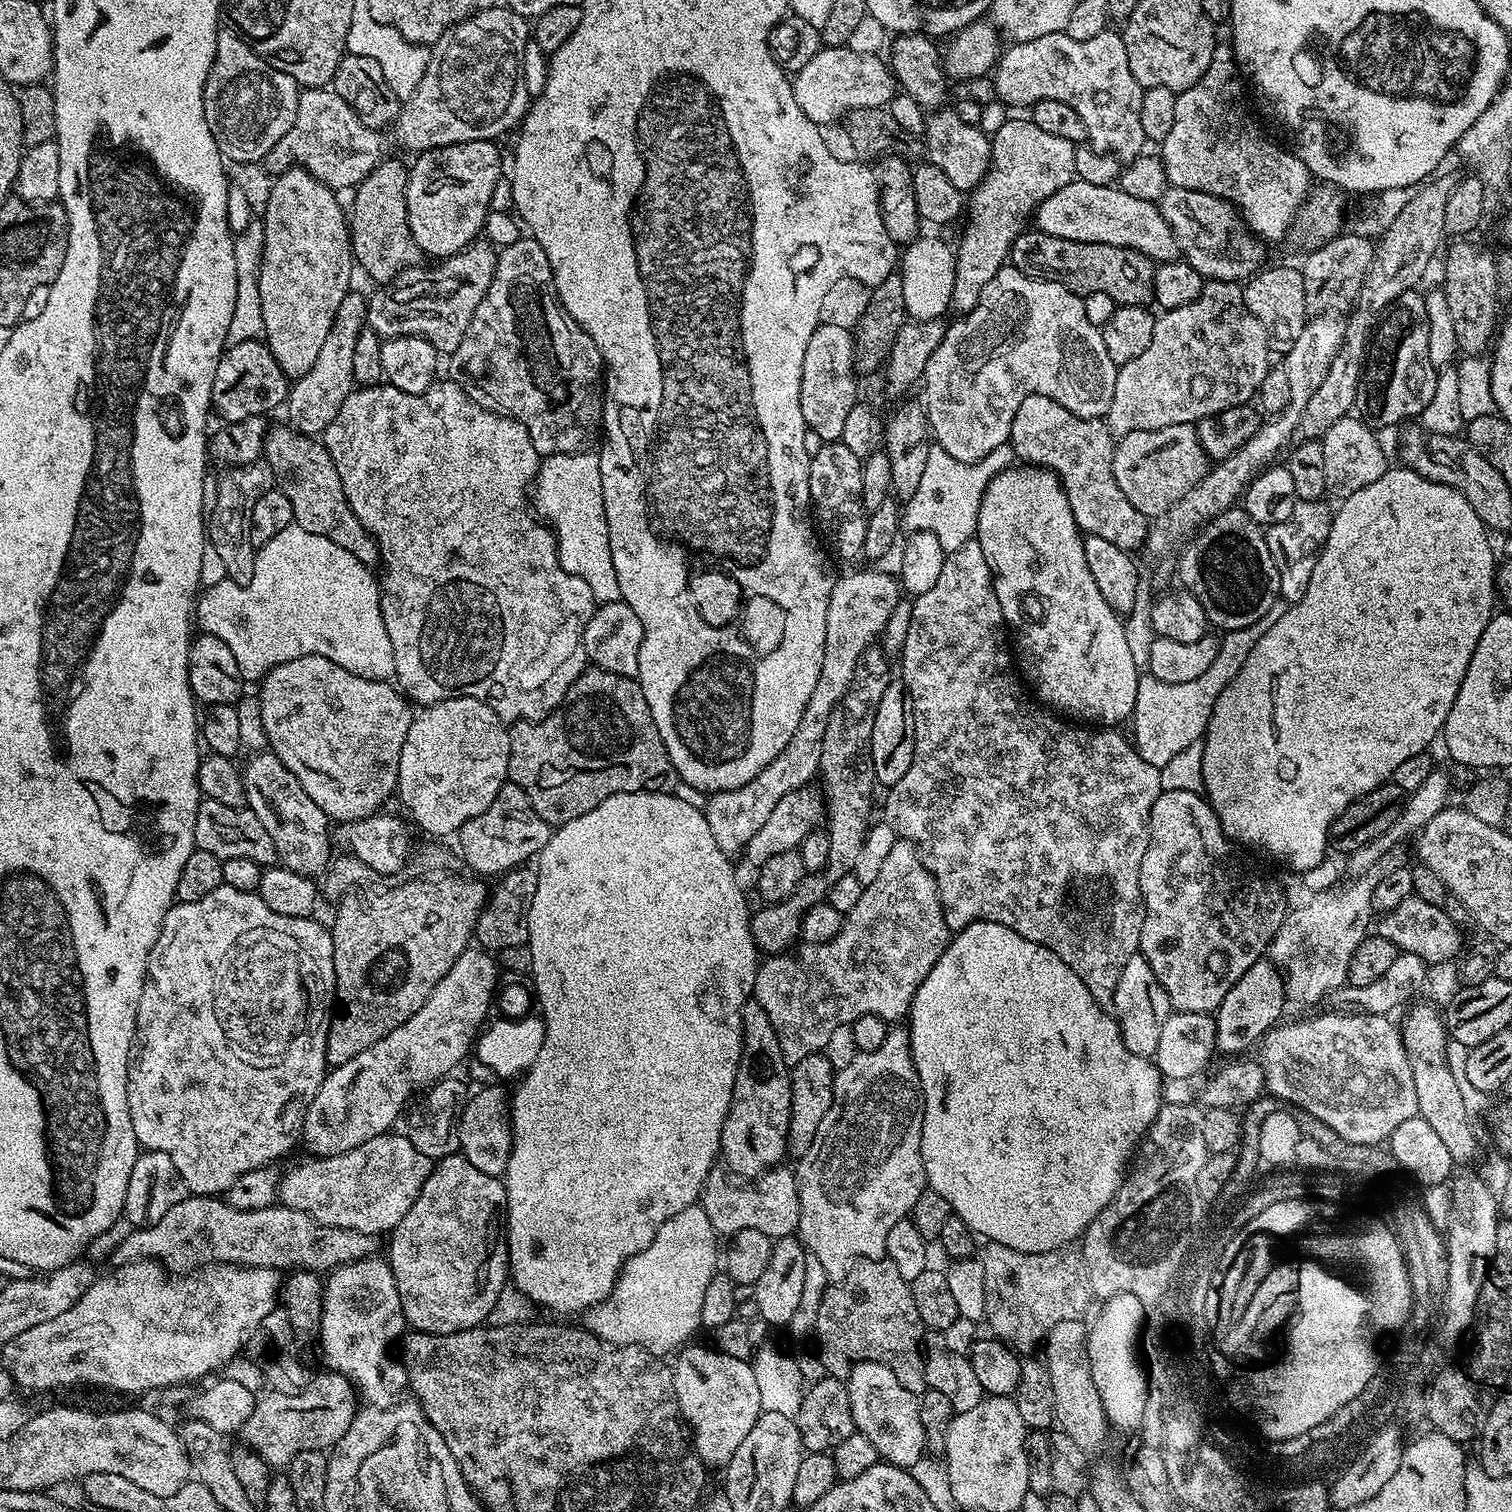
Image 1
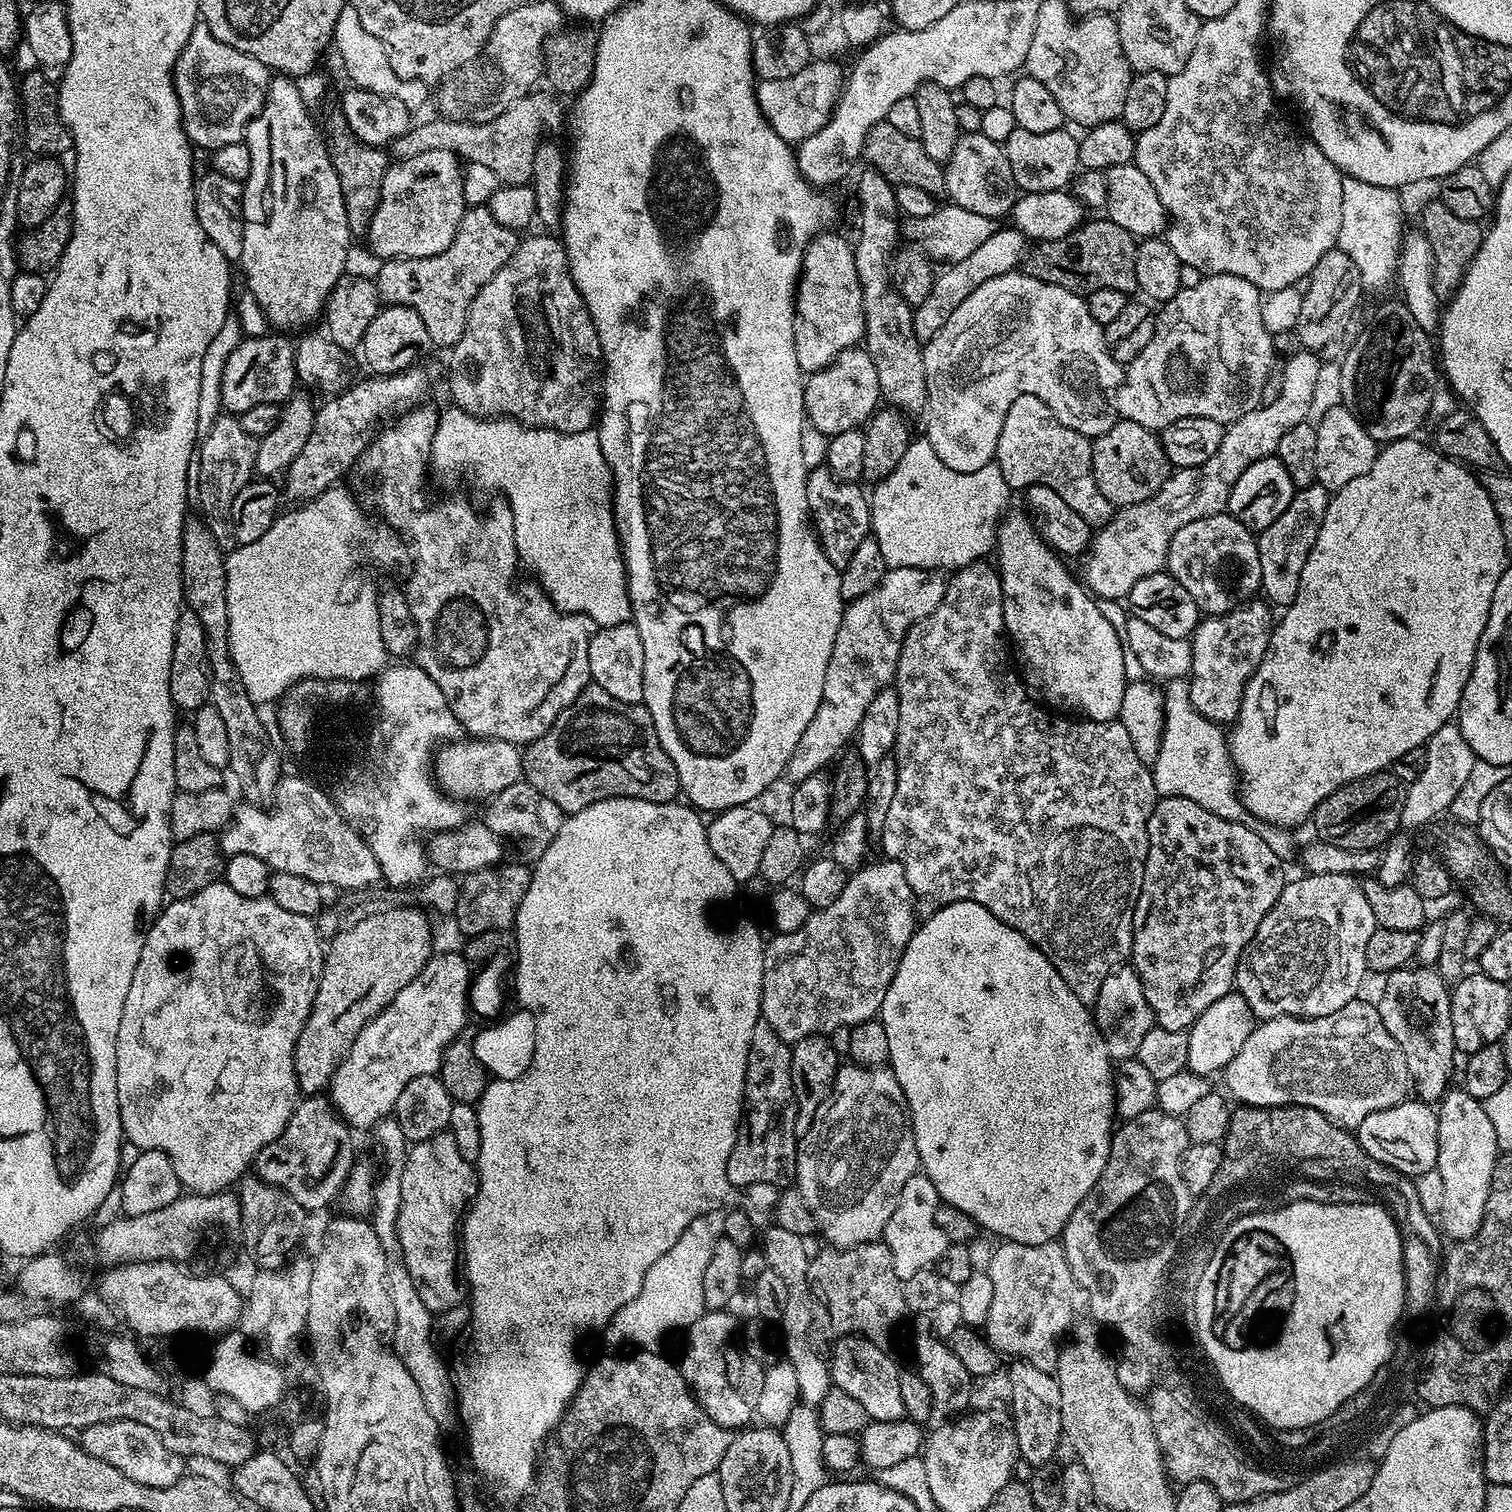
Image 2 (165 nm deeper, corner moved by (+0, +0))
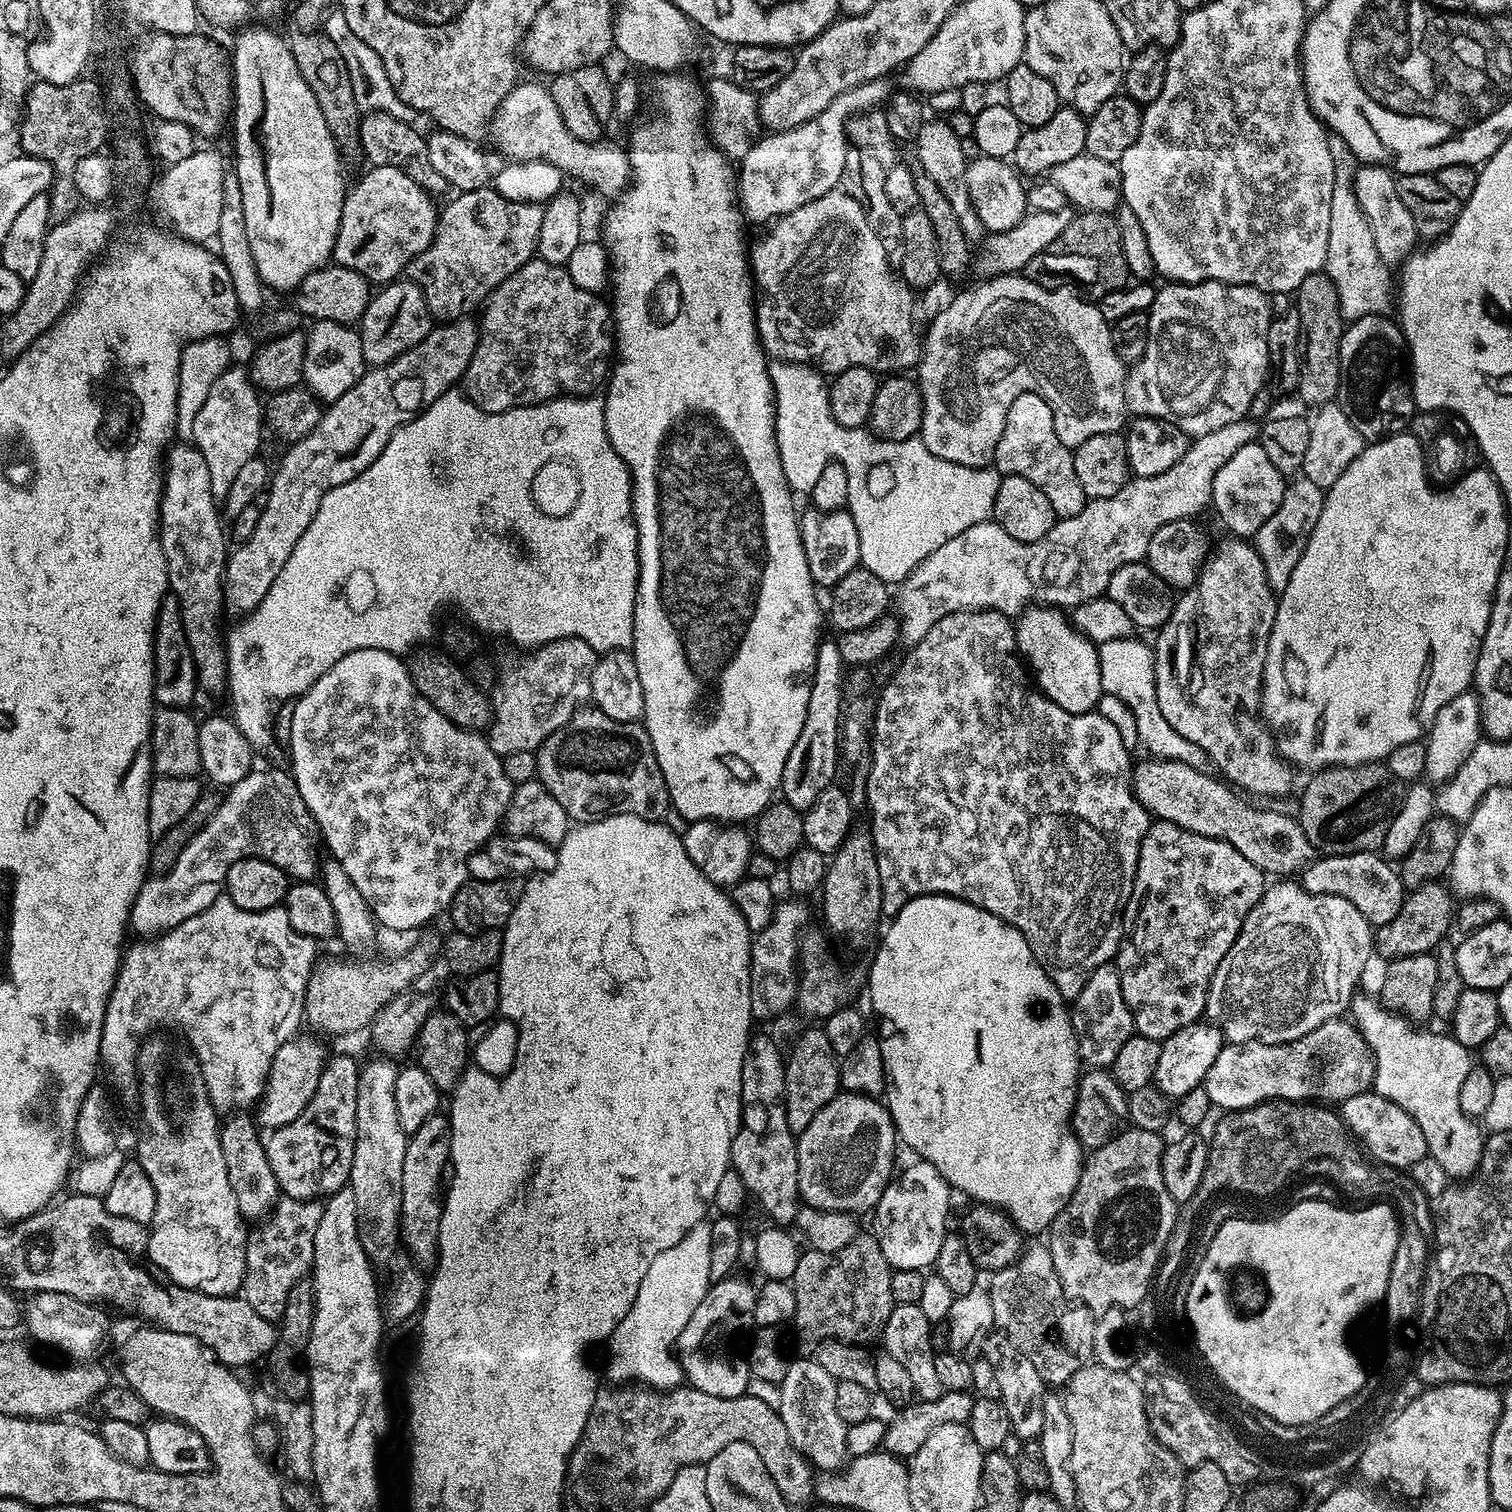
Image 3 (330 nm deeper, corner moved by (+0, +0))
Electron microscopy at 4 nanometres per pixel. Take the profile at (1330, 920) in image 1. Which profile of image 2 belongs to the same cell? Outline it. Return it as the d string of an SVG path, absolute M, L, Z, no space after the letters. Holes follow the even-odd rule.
M1304 874L1301 877L1301 880L1289 879L1285 883L1278 902L1266 918L1262 918L1262 926L1258 926L1236 967L1235 991L1246 998L1253 1017L1260 1022L1279 1016L1309 1020L1334 1014L1334 1010L1342 1010L1342 1006L1357 999L1362 978L1368 971L1366 946L1378 925L1370 902L1366 902L1361 881L1346 874Z

